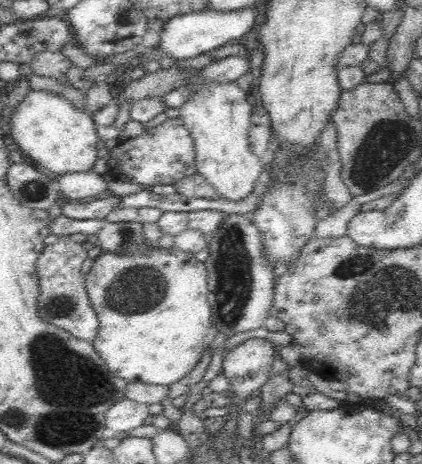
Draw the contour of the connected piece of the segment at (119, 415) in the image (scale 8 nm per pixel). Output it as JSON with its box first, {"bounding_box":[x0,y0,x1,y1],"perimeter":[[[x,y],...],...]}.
{"bounding_box":[104,398,149,432],"perimeter":[[[128,398],[119,400],[107,410],[104,416],[104,427],[115,432],[132,432],[140,427],[149,416],[148,406],[133,402]]]}

